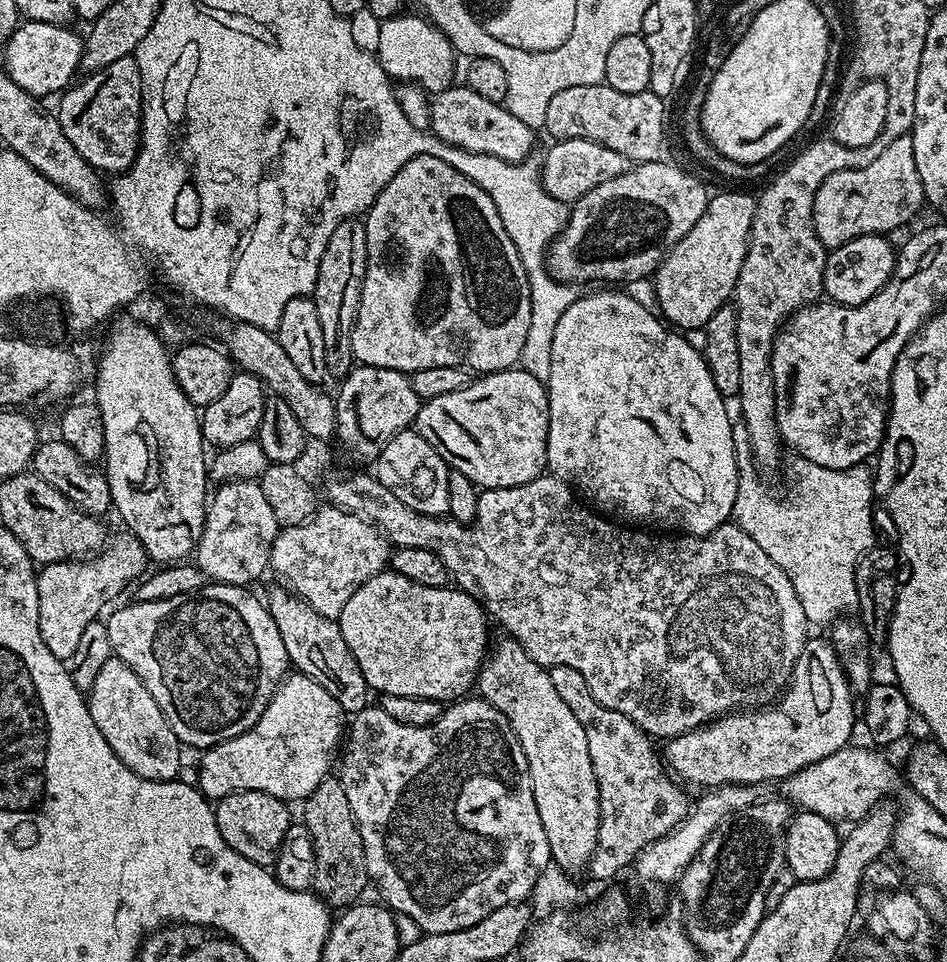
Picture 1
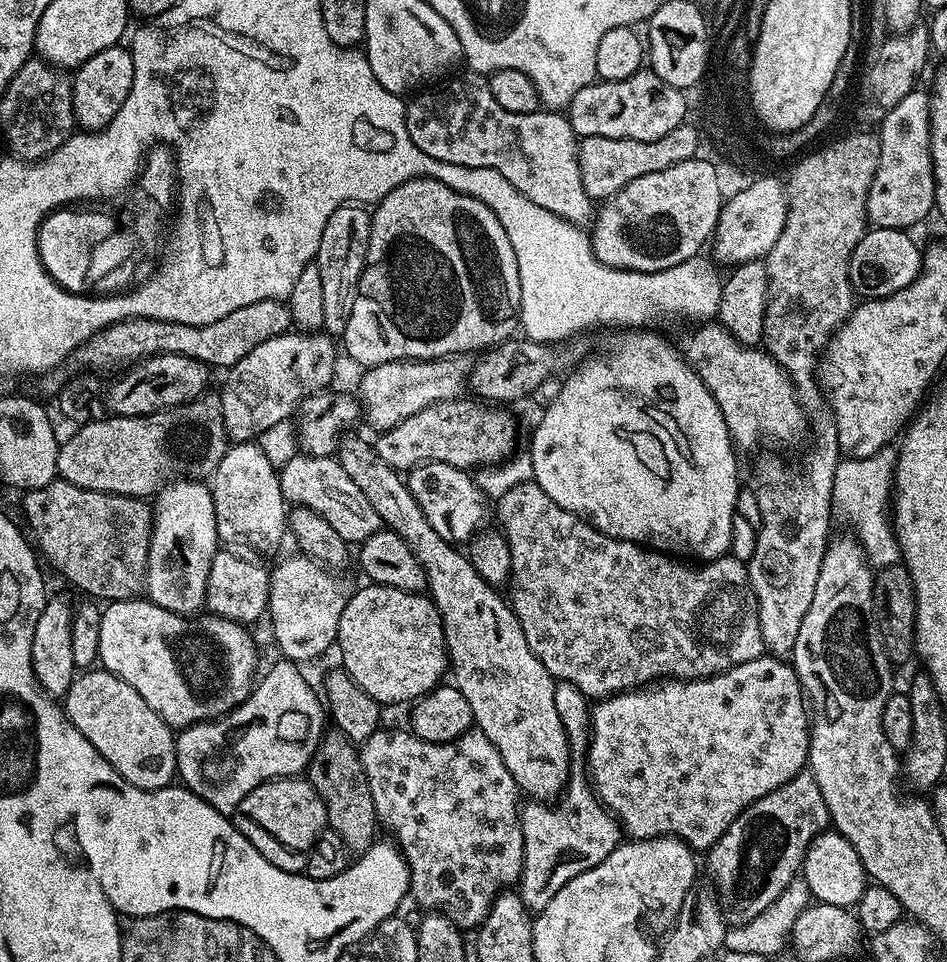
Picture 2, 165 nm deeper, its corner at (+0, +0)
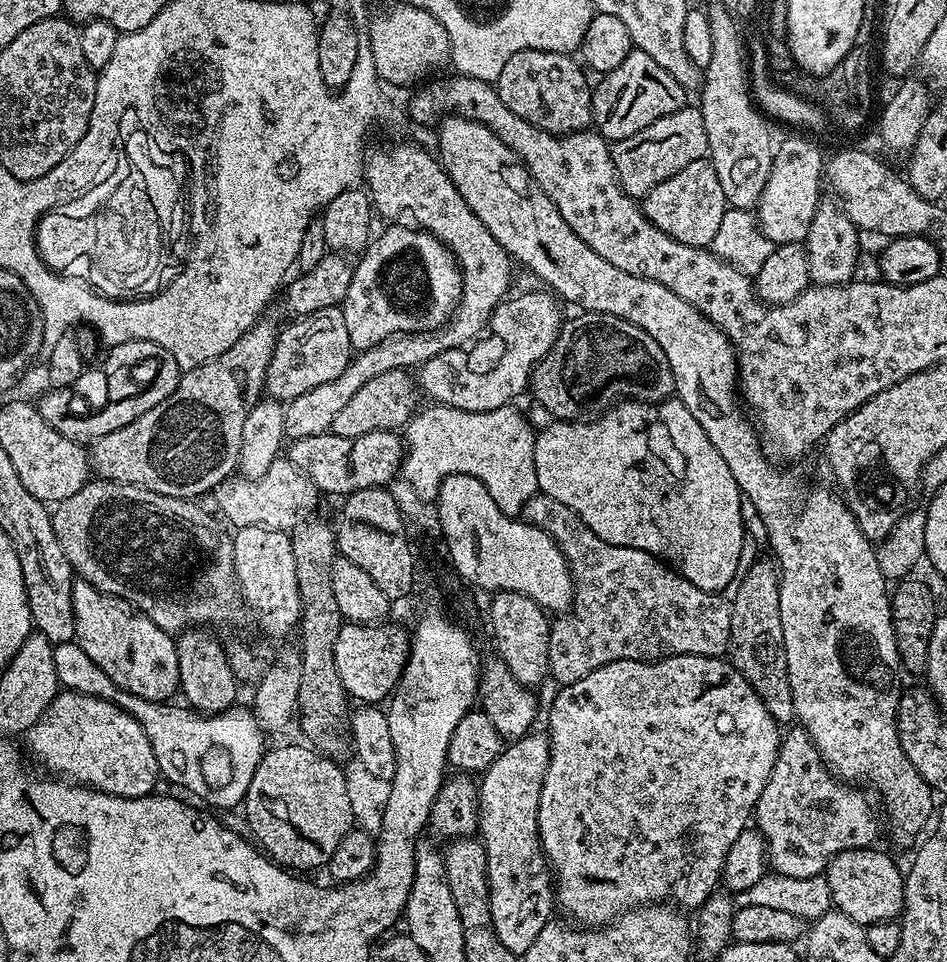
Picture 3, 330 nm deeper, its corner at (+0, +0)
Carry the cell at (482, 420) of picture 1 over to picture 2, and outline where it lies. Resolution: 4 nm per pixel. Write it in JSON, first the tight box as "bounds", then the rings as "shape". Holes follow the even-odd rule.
{"bounds":[375,398,518,470],"shape":[[[472,398],[443,400],[426,406],[426,410],[410,414],[406,422],[398,422],[398,426],[375,438],[376,456],[397,470],[411,470],[421,462],[442,462],[475,470],[489,464],[503,464],[518,448],[516,420],[508,410]]]}

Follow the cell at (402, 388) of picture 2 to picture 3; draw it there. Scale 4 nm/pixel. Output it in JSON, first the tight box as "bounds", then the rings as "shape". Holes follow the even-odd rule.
{"bounds":[419,292,562,412],"shape":[[[524,292],[521,296],[512,294],[501,300],[488,320],[487,334],[481,335],[471,347],[451,348],[442,354],[434,354],[434,358],[420,365],[419,391],[423,395],[425,392],[430,398],[429,401],[471,412],[498,410],[511,405],[515,401],[512,400],[515,396],[520,396],[523,392],[525,395],[530,388],[532,369],[548,353],[550,346],[554,346],[556,336],[560,332],[562,315],[560,316],[559,306],[561,305],[551,295],[548,296],[543,296],[540,292]]]}

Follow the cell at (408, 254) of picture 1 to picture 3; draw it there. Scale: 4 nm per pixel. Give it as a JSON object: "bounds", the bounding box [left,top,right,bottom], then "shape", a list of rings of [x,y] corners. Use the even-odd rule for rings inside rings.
{"bounds":[342,222,460,350],"shape":[[[403,222],[393,223],[378,236],[355,261],[350,290],[342,305],[346,330],[350,334],[352,347],[356,350],[373,348],[392,336],[406,336],[413,332],[437,332],[451,320],[456,305],[460,302],[460,265],[456,263],[451,250],[436,236]]]}

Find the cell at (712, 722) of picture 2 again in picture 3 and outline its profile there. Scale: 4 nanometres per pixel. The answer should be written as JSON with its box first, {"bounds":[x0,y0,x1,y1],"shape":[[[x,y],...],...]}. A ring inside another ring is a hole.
{"bounds":[538,656,781,926],"shape":[[[668,656],[665,660],[619,660],[598,670],[590,670],[586,678],[565,684],[552,700],[546,731],[550,742],[550,762],[542,782],[538,806],[538,834],[544,857],[554,873],[554,900],[577,925],[604,926],[641,904],[671,902],[681,909],[697,910],[718,888],[722,880],[726,854],[734,838],[749,827],[756,803],[774,770],[778,758],[781,725],[768,713],[762,698],[746,682],[746,678],[727,659],[719,656]]]}

